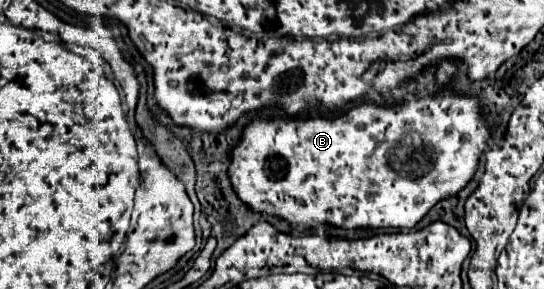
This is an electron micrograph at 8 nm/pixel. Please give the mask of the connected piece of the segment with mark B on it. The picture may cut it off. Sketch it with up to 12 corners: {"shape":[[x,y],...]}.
{"shape":[[474,96],[254,118],[230,180],[292,224],[414,228],[476,172]]}

